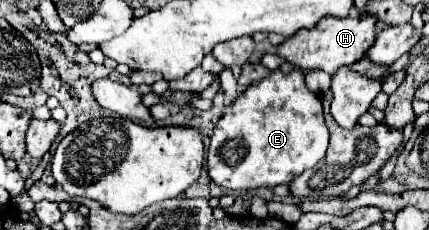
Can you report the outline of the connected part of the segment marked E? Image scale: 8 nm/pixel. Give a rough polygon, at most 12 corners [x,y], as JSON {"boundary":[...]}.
{"boundary":[[300,70],[250,84],[208,172],[272,188],[320,162],[328,128]]}

